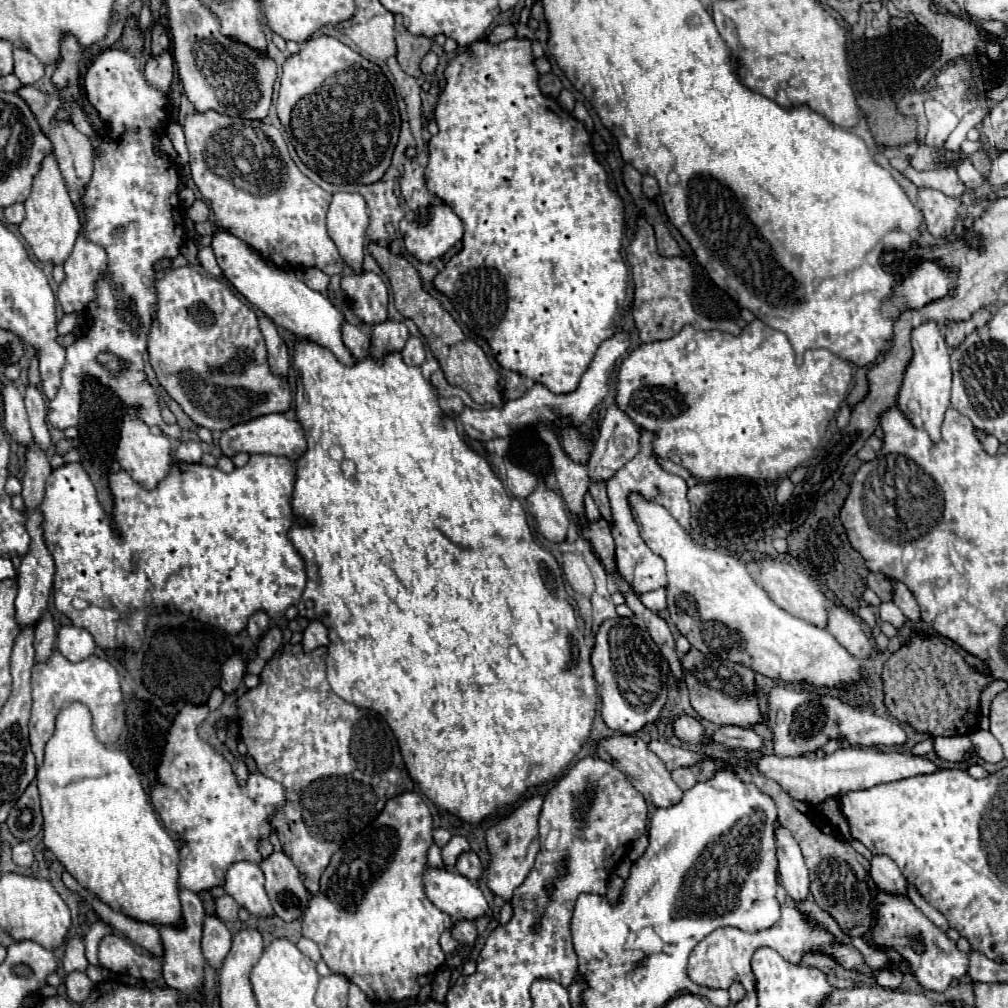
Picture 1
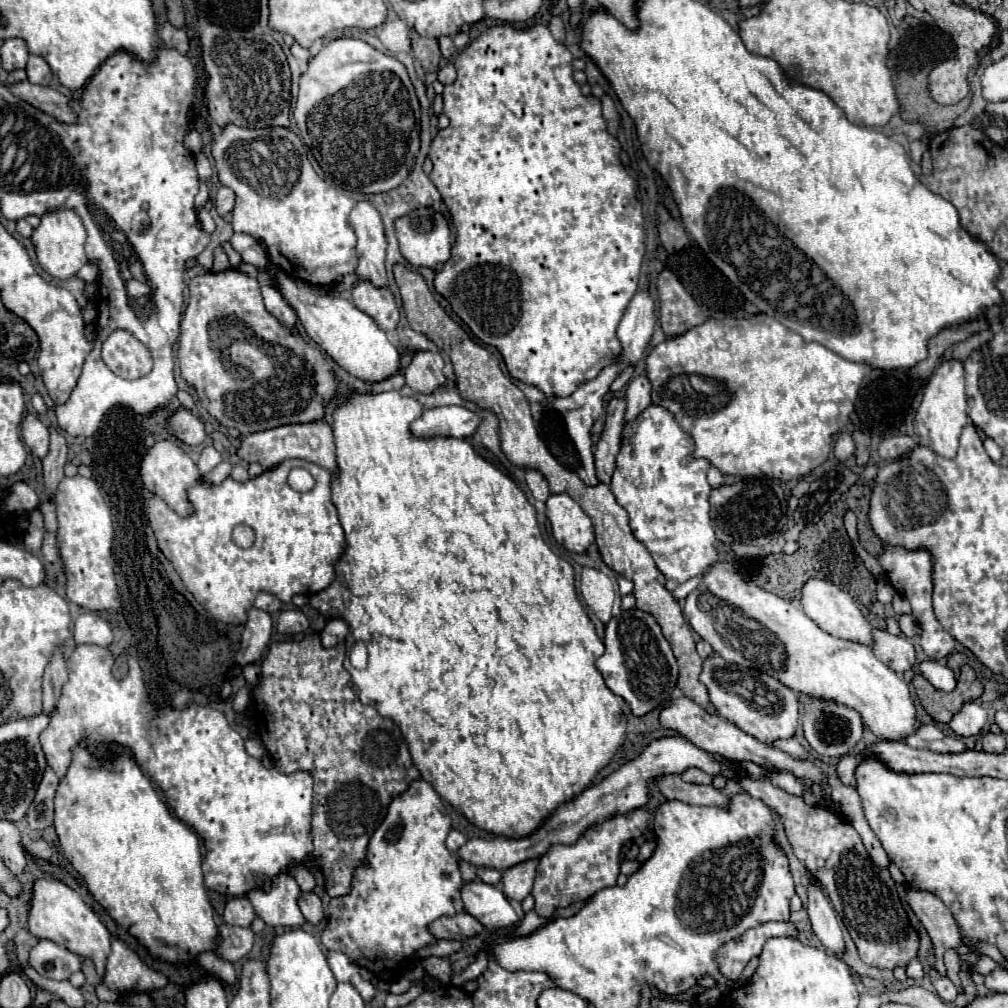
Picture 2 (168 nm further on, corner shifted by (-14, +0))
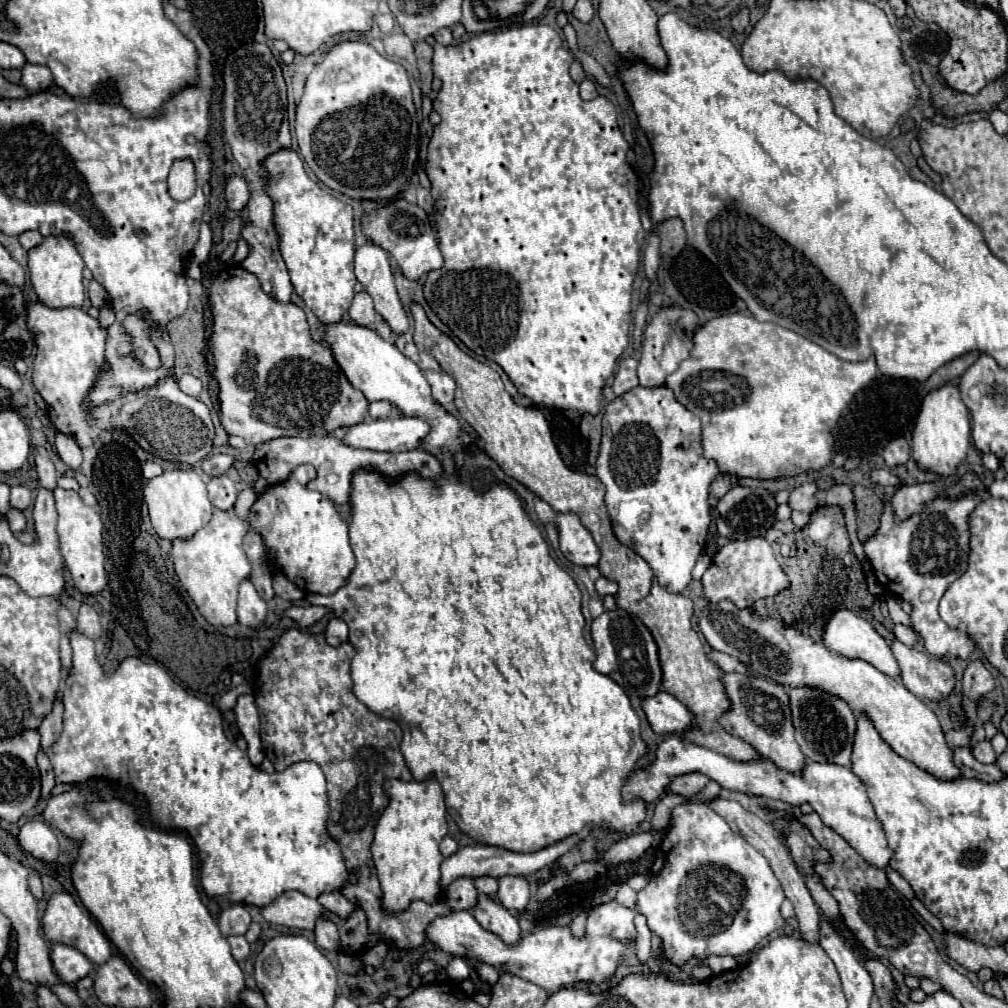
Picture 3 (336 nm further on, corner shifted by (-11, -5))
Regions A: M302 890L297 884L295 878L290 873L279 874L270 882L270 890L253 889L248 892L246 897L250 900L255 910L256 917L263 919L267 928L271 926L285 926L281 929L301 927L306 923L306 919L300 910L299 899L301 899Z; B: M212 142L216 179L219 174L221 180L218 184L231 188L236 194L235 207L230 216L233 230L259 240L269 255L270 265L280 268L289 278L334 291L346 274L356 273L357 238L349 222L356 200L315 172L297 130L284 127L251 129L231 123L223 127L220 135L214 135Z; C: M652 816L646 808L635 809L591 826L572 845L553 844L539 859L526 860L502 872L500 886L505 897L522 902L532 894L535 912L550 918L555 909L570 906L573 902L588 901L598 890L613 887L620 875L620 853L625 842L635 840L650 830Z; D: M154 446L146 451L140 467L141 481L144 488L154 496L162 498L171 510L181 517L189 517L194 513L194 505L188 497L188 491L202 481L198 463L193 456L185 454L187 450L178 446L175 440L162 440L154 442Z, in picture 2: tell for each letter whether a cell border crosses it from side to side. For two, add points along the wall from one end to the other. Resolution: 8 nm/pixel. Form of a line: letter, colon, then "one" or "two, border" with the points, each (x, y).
A: one
B: one
C: two, border (538, 859), (531, 888), (532, 893)
D: one

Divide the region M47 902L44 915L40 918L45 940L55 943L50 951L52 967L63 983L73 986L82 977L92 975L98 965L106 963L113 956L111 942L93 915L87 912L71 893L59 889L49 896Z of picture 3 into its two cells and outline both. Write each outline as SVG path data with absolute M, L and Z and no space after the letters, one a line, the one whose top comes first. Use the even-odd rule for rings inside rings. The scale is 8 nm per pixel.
M59 889L49 896L47 902L44 915L40 916L41 931L43 931L43 936L45 936L47 942L51 941L74 947L96 967L101 963L106 963L113 956L109 937L103 933L101 926L97 924L97 920L93 918L93 915L87 912L71 893Z
M55 943L51 947L50 959L54 973L63 983L70 984L70 986L73 986L82 977L92 975L96 968L83 953L74 947L61 945L61 943Z

